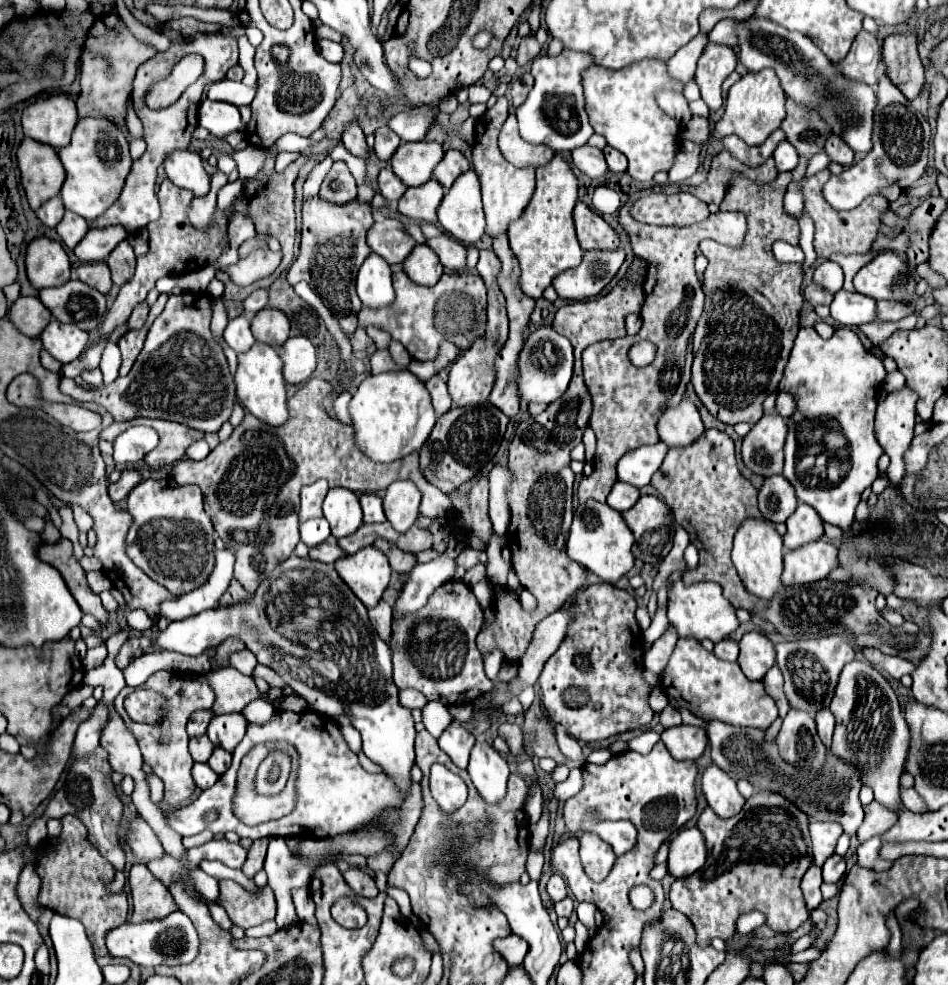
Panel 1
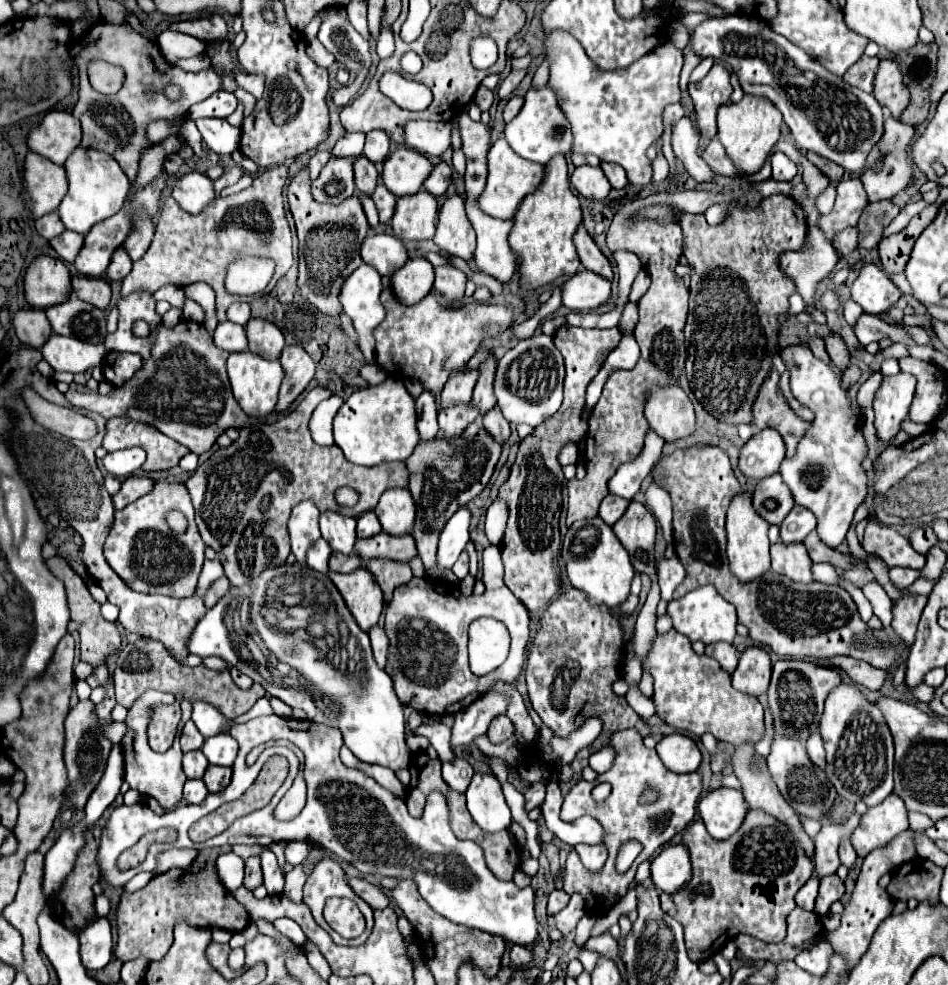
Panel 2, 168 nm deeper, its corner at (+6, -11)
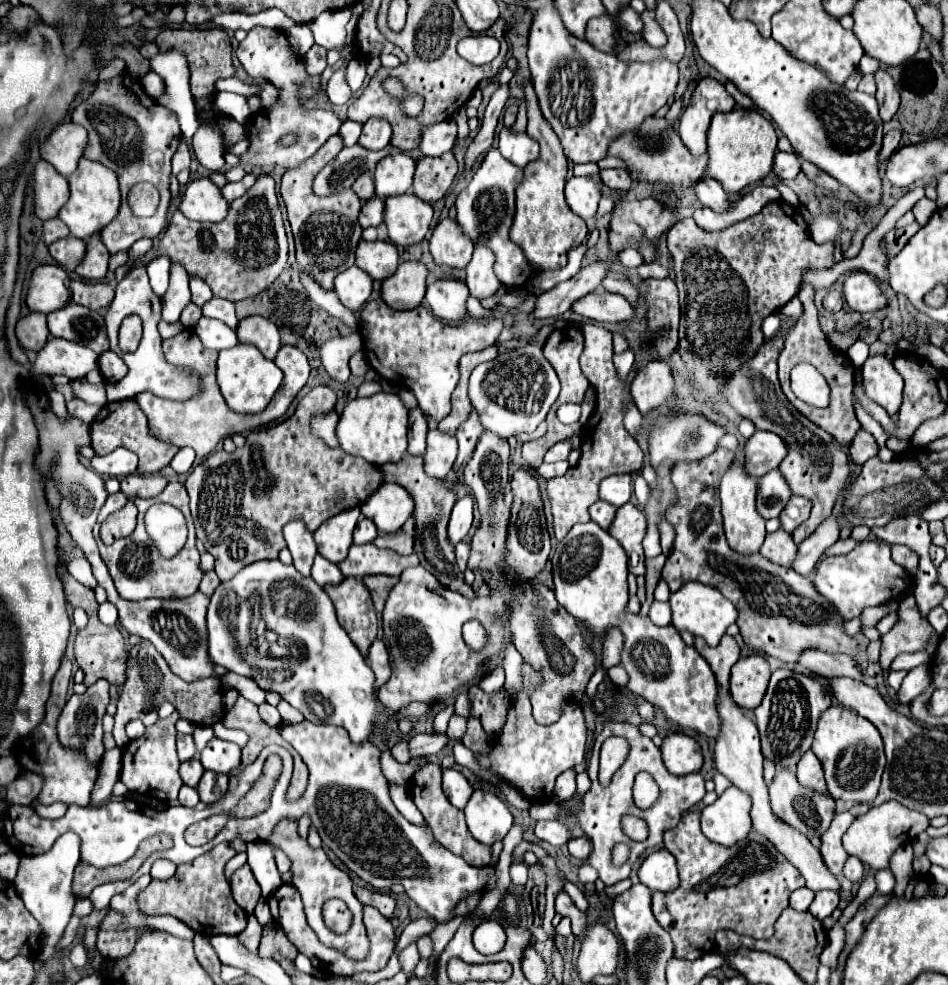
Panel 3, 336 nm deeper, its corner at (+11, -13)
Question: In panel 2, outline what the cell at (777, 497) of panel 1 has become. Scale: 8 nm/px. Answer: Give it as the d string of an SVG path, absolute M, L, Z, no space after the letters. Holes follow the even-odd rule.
M779 474L759 480L753 492L753 506L769 524L781 524L793 508L793 494Z

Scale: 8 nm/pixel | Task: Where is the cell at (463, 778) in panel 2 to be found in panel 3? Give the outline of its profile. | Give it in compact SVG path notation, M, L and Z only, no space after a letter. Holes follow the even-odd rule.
M454 768L450 770L442 770L442 790L446 794L446 798L456 806L456 808L464 808L470 794L472 794L472 786L466 780L466 776Z

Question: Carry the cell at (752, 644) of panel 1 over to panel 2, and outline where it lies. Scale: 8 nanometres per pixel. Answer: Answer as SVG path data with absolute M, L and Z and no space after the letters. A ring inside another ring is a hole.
M747 648L737 664L737 670L731 674L733 688L749 694L761 696L769 688L771 680L771 660L763 648Z

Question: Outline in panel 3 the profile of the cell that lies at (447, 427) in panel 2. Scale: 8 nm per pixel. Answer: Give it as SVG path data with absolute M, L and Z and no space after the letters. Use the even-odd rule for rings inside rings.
M438 428L428 430L428 448L424 452L424 470L434 478L446 478L456 460L456 436Z

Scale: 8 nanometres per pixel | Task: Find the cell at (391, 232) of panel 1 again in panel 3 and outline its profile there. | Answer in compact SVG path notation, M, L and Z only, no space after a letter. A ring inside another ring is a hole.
M362 240L356 250L356 266L368 272L374 280L386 280L398 268L398 250L386 240Z

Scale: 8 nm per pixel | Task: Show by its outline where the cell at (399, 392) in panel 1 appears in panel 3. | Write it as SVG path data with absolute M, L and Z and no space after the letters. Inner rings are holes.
M378 392L368 398L356 396L354 400L346 402L336 426L340 448L350 456L360 456L376 466L398 462L406 454L406 434L408 408L404 406L404 402L400 402L400 396L392 392Z

